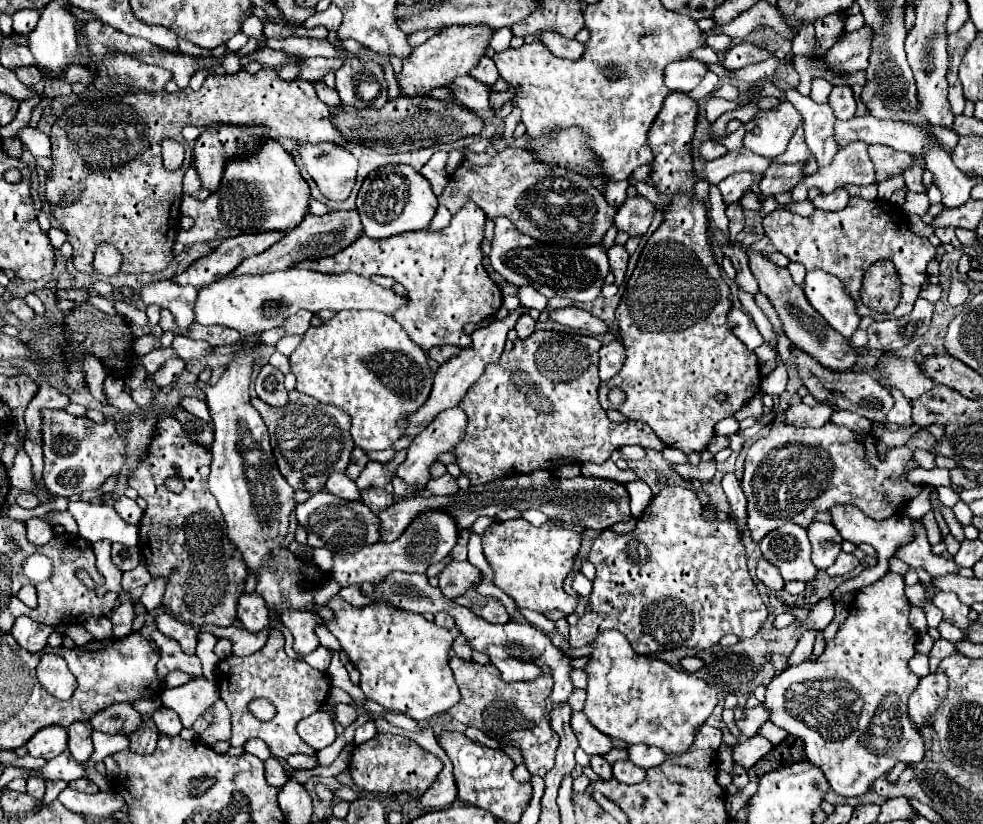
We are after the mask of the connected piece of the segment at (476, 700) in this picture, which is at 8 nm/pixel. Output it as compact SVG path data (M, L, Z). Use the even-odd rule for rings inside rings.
M454 656L450 668L458 682L462 700L448 710L448 714L466 724L480 728L486 736L500 744L512 744L522 750L528 772L544 776L554 766L554 754L558 748L558 736L550 726L548 696L552 692L552 676L538 676L532 682L504 682L500 672L492 664L478 664L474 660L462 660Z

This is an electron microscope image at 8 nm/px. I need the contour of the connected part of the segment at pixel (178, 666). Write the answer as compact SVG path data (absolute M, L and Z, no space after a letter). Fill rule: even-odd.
M152 634L152 640L160 648L160 659L156 667L162 682L166 678L166 674L172 672L172 670L182 670L182 672L188 672L192 676L202 676L200 658L184 654L182 648L176 644L176 640L172 640L168 636L162 636L162 634Z

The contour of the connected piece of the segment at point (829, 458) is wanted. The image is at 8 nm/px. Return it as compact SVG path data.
M778 410L776 420L770 424L770 432L752 444L744 464L742 490L748 498L748 526L752 538L760 542L772 528L778 528L784 522L808 526L814 520L816 512L826 512L836 504L856 506L874 520L896 516L912 498L916 498L924 490L922 484L908 482L906 464L914 458L916 450L932 450L934 446L936 438L928 430L918 430L906 444L890 448L886 456L880 458L874 444L874 436L870 432L858 434L846 426L836 426L832 422L824 424L822 428L798 428L786 424L784 412Z

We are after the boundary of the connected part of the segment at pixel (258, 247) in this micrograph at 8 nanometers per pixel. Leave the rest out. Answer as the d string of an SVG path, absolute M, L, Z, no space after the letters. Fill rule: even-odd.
M262 232L256 236L244 234L244 236L228 238L216 250L192 262L182 274L176 274L172 280L176 284L192 284L200 288L220 276L234 272L242 260L268 250L280 238L284 238L284 232Z

